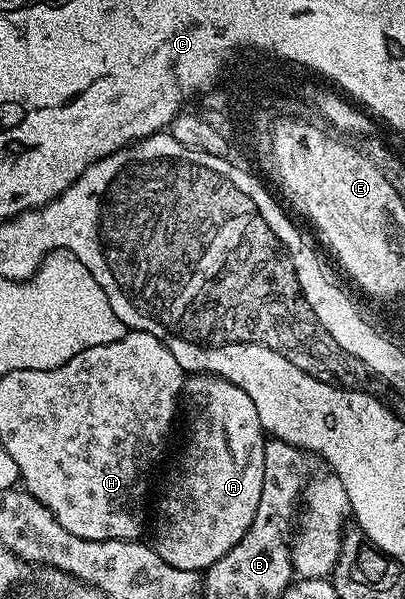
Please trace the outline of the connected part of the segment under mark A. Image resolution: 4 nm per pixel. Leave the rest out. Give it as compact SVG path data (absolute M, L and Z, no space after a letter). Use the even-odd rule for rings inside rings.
M213 374L187 375L184 380L180 404L184 409L184 416L186 412L186 445L183 446L182 453L179 454L178 461L175 462L174 469L170 472L166 493L158 500L158 517L155 520L153 517L152 520L152 528L154 524L152 546L160 554L160 558L164 558L164 562L168 562L168 566L201 573L203 570L211 568L220 558L224 558L224 554L228 554L228 550L232 550L232 546L236 546L236 542L240 542L240 538L244 538L248 526L252 526L252 522L256 518L256 506L260 506L260 490L264 490L264 450L268 433L262 427L260 414L256 414L256 406L252 403L252 398L248 398L248 394L244 390L240 390L240 386L228 382L223 376Z

